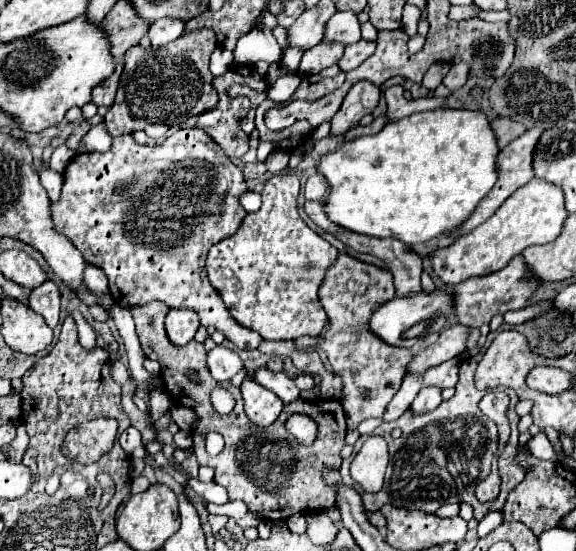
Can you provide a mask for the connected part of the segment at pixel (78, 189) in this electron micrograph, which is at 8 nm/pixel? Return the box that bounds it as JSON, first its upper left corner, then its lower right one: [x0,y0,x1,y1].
[51,128,261,350]

